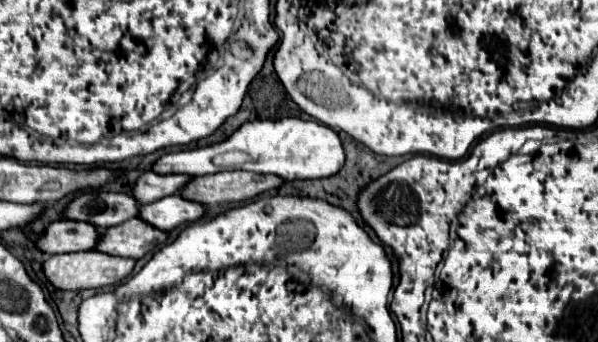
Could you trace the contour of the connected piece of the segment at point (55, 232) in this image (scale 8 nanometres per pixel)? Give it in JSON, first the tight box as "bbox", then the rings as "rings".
{"bbox":[37,221,101,255],"rings":[[[57,221],[47,227],[37,247],[47,255],[71,253],[71,251],[91,251],[97,247],[101,231],[95,225],[81,221]]]}

